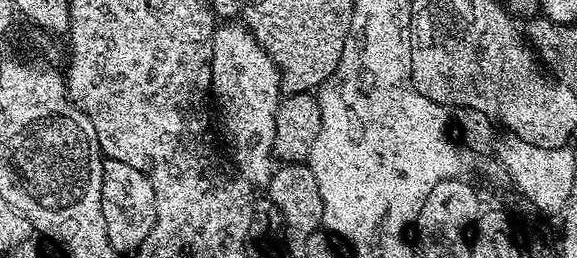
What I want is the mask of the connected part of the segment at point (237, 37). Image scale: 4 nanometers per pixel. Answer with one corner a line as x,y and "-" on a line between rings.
243,22
221,23
216,29
212,43
210,96
219,123
220,120
224,123
224,132
228,135
227,151
237,172
257,189
267,189
274,171
274,128
282,103
280,72

